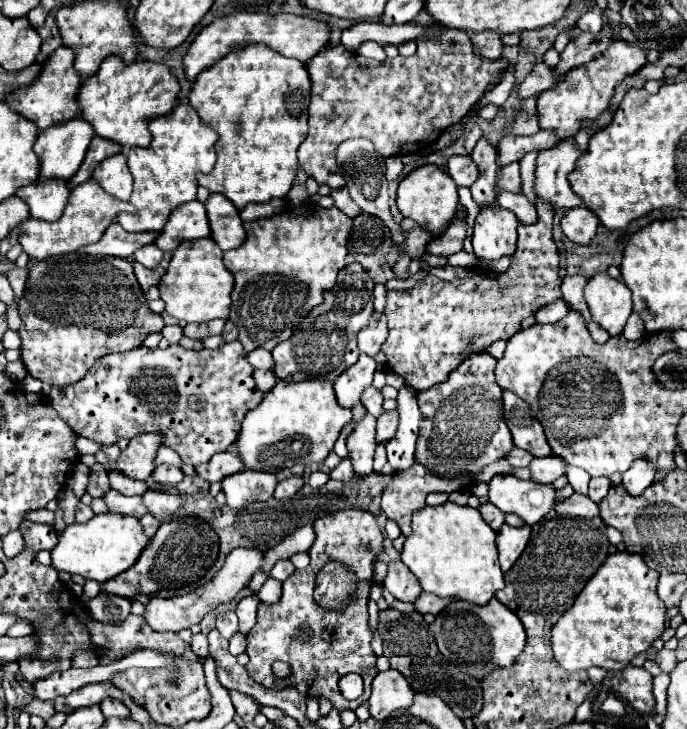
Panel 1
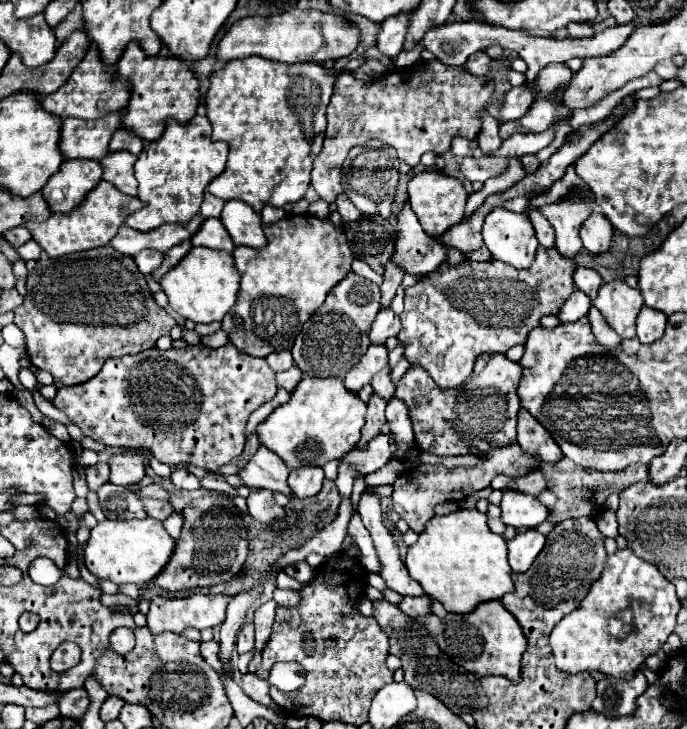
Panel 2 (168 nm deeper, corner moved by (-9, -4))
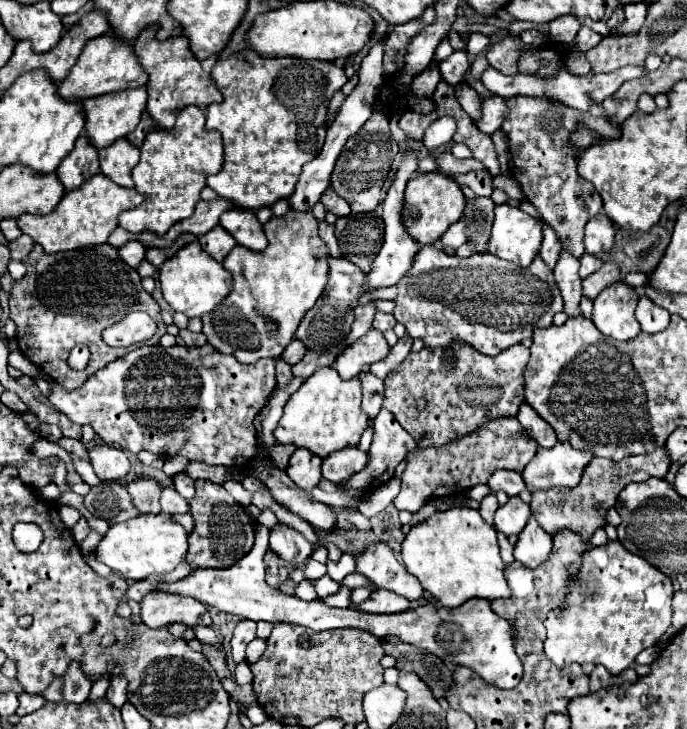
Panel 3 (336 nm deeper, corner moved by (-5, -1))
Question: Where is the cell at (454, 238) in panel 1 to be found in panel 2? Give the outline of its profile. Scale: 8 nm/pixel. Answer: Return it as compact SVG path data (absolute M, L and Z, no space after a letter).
M408 205L398 215L396 231L396 251L392 257L406 273L426 275L446 261L446 245L424 233Z

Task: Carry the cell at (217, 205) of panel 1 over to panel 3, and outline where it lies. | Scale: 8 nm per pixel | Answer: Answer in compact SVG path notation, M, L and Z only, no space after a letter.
M232 208L226 214L222 214L220 226L226 232L230 232L236 238L236 242L244 248L264 250L266 244L268 244L268 240L264 236L264 230L262 230L262 224L258 222L254 212Z

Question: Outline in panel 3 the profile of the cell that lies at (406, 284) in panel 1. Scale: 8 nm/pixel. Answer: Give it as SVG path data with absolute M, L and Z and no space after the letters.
M376 312L374 316L374 322L372 326L380 332L386 332L386 330L392 330L396 326L396 318L392 314L384 314L384 312Z

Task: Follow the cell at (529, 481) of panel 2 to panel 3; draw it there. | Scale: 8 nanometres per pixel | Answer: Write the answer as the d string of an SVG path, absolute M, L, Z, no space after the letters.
M500 470L500 472L494 472L488 480L488 486L492 490L492 494L504 490L508 496L518 496L526 484L522 480L522 476L518 472L512 472L512 470Z

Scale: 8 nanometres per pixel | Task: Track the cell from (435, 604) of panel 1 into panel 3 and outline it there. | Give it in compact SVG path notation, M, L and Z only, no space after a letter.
M376 590L370 594L370 598L364 604L350 604L352 608L360 610L360 612L368 612L368 614L398 614L404 612L408 608L408 600L404 596L398 596L394 592L388 590Z

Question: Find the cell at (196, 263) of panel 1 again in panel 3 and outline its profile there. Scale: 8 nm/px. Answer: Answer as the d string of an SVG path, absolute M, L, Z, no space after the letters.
M198 242L186 244L184 248L180 248L180 252L176 252L176 256L168 258L158 270L158 280L166 302L188 318L200 318L202 314L210 312L228 296L232 288L232 276L220 262L212 260L212 256L208 256Z

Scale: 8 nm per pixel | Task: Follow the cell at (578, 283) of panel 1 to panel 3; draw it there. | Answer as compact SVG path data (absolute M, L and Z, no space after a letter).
M584 254L584 256L580 258L580 278L590 276L590 274L592 274L592 272L596 272L600 266L602 266L602 260L600 260L598 256Z

